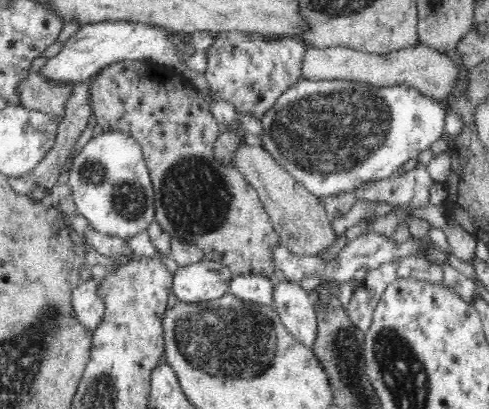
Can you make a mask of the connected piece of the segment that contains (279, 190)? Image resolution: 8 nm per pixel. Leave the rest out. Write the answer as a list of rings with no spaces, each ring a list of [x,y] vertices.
[[[238,140],[232,154],[231,166],[258,193],[273,227],[279,234],[280,245],[300,256],[321,256],[326,253],[336,237],[331,220],[319,198],[295,180],[293,174],[284,169],[263,145],[249,145]]]

